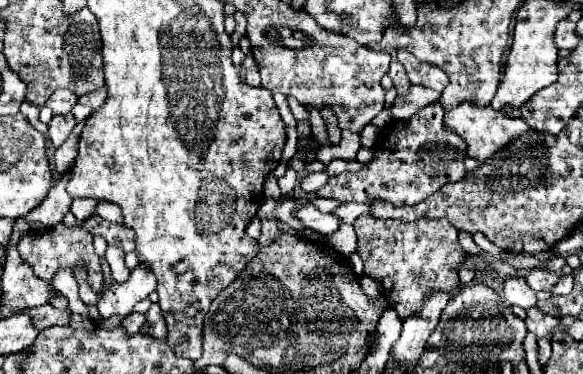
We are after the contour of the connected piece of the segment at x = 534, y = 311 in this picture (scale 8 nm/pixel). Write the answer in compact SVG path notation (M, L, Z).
M533 306L531 310L527 310L525 324L527 324L527 330L533 332L537 338L545 338L545 336L549 336L549 332L551 332L553 328L559 326L559 320L553 318L553 316L543 314L537 306Z

